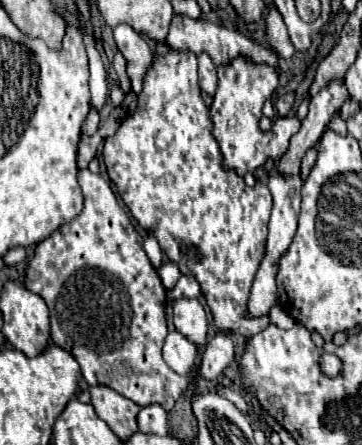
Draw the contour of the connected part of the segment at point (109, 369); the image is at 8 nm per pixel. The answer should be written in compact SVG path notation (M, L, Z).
M79 170L79 184L85 208L71 222L61 224L61 228L47 240L37 244L33 260L29 260L25 270L25 286L47 302L51 312L51 340L79 362L81 374L89 386L103 384L125 398L131 398L139 406L161 404L169 412L187 389L189 379L173 372L161 358L161 348L167 336L165 288L143 250L143 238L135 232L111 186L99 174L89 170Z

